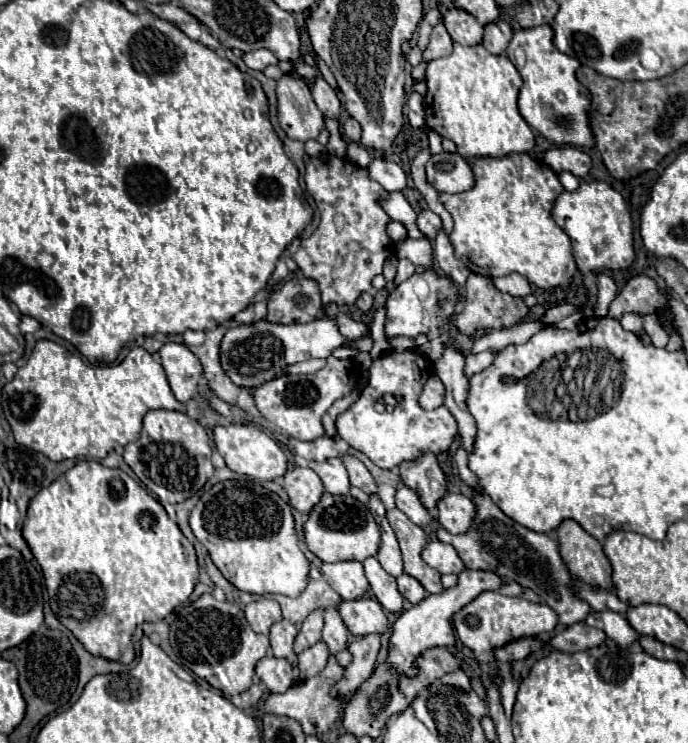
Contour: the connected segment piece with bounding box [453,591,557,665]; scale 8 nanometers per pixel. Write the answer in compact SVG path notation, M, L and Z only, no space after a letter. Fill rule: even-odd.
M485 591L453 615L453 627L461 643L473 651L475 659L483 665L493 663L493 651L523 637L537 637L539 633L553 631L557 625L557 613L549 605L535 605L521 597L505 597L497 591Z

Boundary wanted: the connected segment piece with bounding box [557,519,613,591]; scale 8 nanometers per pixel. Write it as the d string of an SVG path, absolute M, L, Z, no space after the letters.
M567 519L557 527L557 537L559 553L579 581L613 591L611 563L595 537L573 519Z

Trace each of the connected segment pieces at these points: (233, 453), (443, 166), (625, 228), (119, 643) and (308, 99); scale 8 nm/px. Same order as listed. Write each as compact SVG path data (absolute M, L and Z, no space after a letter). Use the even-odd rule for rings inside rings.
M231 423L231 425L215 427L213 435L215 435L215 447L231 471L247 475L251 479L259 479L259 481L273 481L273 479L285 475L285 471L287 471L285 451L261 427L257 427L257 425L233 425Z
M439 153L439 157L433 155L427 163L427 179L439 193L463 193L475 185L473 169L459 153Z
M583 181L575 191L563 191L551 209L553 221L569 235L575 263L581 273L627 269L633 259L633 223L623 197L605 181Z
M93 459L79 461L31 499L23 525L23 537L41 565L49 605L55 617L91 655L123 665L135 659L132 635L145 597L149 597L149 609L165 619L177 605L189 599L198 582L199 566L195 550L185 548L185 536L177 523L169 519L163 505L125 471L103 467Z
M285 73L275 87L277 93L277 119L281 129L291 139L309 141L317 139L323 129L323 113L317 109L305 79Z

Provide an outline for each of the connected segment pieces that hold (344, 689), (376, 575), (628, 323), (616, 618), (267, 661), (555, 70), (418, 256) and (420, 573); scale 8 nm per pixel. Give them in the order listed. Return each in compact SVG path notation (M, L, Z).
M367 635L367 637L357 637L353 643L349 643L349 653L353 655L353 661L345 667L343 677L331 687L333 697L351 697L355 689L359 687L359 681L371 673L377 661L377 653L381 647L381 635Z
M369 557L363 561L365 567L365 575L371 583L371 589L377 597L377 601L391 611L393 615L399 615L403 611L403 595L397 589L397 581L395 577L391 577L381 565L379 561L375 561L375 557Z
M625 313L621 317L621 325L623 329L635 333L635 335L641 335L643 333L643 317L641 315L635 315L635 313Z
M591 611L585 619L587 625L603 629L605 635L609 639L613 639L619 647L629 647L631 643L635 643L639 639L639 633L635 629L631 629L631 625L627 623L627 619L619 613L613 611Z
M267 655L257 663L255 673L271 693L285 693L293 685L291 663L287 659L277 659L273 655Z
M539 25L535 29L517 29L507 47L507 57L513 59L513 51L523 47L527 63L519 69L523 87L519 91L519 113L529 123L531 129L537 129L553 145L575 145L575 147L593 147L593 131L589 123L591 93L583 87L575 71L579 61L561 53L553 45L553 29L549 25Z
M405 239L405 243L395 247L395 257L407 257L413 265L431 269L433 267L433 247L423 239Z
M397 507L387 511L387 521L391 523L395 537L399 541L401 553L403 553L403 565L405 565L405 573L409 573L411 577L415 577L429 593L441 593L443 585L441 585L441 575L431 569L423 559L421 559L421 551L427 545L427 535L425 531L415 525L403 511L399 511Z

